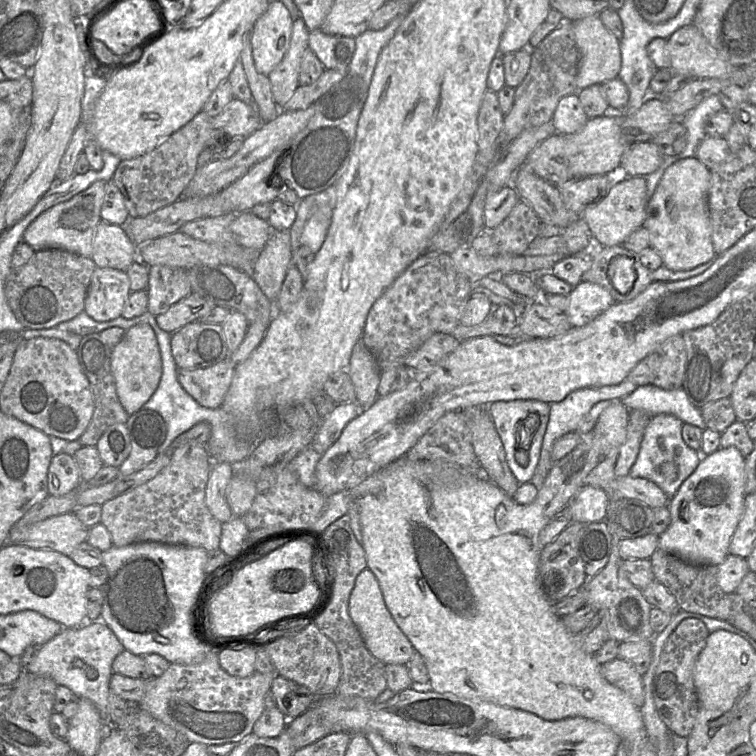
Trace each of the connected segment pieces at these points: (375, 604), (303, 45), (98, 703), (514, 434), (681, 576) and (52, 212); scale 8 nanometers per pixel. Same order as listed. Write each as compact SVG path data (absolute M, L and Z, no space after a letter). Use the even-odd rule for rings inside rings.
M367 568L355 580L349 599L349 615L359 630L367 649L377 660L385 665L408 665L415 649L394 622L384 602L380 586L374 574Z
M302 17L293 21L289 48L282 61L268 75L274 101L280 109L299 86L300 64L308 48L309 32Z
M99 620L84 624L82 627L63 628L32 656L27 665L27 671L49 677L58 686L69 688L75 698L88 699L94 705L101 724L106 722L110 725L108 695L109 683L113 675L112 664L123 651L125 651L124 647L113 631Z
M512 400L512 401L496 401L493 402L489 405L486 406L486 409L488 411L488 414L490 415L494 427L496 429L496 432L501 440L501 443L503 445L503 449L505 452L505 459L508 464L509 469L511 470L512 474L516 478L519 484L526 483L532 480L532 477L535 473L536 466L539 461L540 457L540 452L541 452L541 447L542 447L542 442L543 438L547 429L548 421L549 421L549 410L550 410L550 404L538 400ZM530 414L537 414L539 417L539 426L534 432L533 436L531 437L531 442L530 444L520 444L520 435L524 434L521 433L519 429L523 429L523 425L521 424ZM524 449L525 451L527 450L528 452L528 462L525 466L521 466L520 464L517 463L516 458L515 458L515 452L516 450Z
M657 549L650 557L655 580L675 597L679 609L703 616L728 621L741 612L746 602L737 593L724 593L717 582L717 566L696 565L679 556Z
M95 181L71 199L41 213L24 231L23 241L29 244L34 251L61 248L91 258L94 233L101 220L100 211L105 195L105 185L104 181Z

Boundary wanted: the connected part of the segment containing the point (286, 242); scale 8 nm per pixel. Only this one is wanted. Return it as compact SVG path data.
M272 231L260 252L252 277L266 297L276 303L289 266L293 251L289 231Z

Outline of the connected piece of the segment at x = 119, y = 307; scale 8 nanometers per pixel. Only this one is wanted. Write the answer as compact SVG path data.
M96 267L90 280L84 311L95 321L106 322L122 316L130 294L125 271Z

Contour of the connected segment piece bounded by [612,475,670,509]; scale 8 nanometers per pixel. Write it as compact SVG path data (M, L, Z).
M630 475L617 479L617 490L612 499L631 498L645 503L650 508L667 506L670 498L652 481Z

